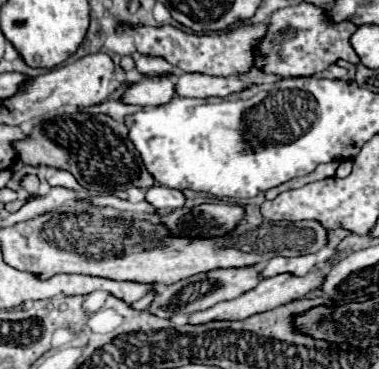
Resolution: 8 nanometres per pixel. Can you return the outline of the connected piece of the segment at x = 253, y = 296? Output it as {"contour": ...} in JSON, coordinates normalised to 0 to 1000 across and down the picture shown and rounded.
{"contour":[[[826,729],[826,734],[815,734],[815,740],[799,745],[799,751],[784,751],[784,745],[773,745],[773,740],[736,740],[736,745],[720,745],[720,751],[694,756],[673,783],[641,794],[641,799],[625,805],[625,810],[588,816],[588,821],[567,827],[567,832],[551,832],[546,843],[525,843],[520,854],[509,854],[509,859],[499,864],[499,875],[520,881],[525,870],[562,870],[567,859],[609,859],[609,870],[631,870],[631,864],[641,864],[641,859],[662,859],[662,854],[673,854],[673,848],[689,848],[689,843],[720,837],[720,832],[731,832],[731,827],[747,827],[747,821],[757,821],[757,816],[768,816],[768,810],[805,805],[810,794],[842,783],[842,778],[852,772],[852,762],[858,762],[858,740],[852,740],[847,729]]]}

